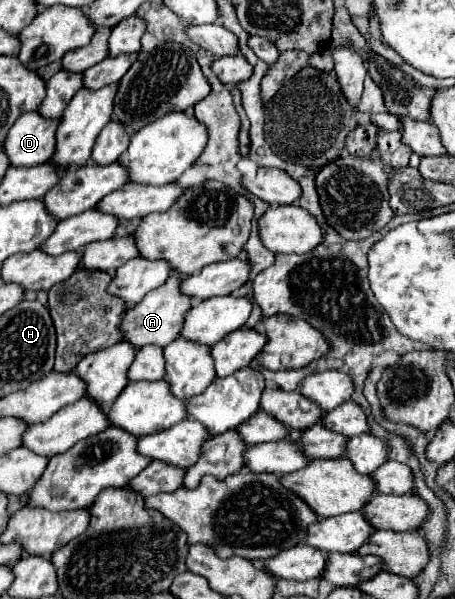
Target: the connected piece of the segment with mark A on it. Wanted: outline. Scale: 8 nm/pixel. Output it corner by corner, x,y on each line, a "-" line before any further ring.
168,278
158,290
152,290
150,294
146,294
146,298
128,308
118,330
122,334
124,342
130,342
136,350
148,346
148,344
156,344
156,346
166,346
172,340
178,338
178,330
182,326
182,314
186,314
186,310
190,310
190,300
182,298
182,294
178,294
178,282
182,282
180,278

